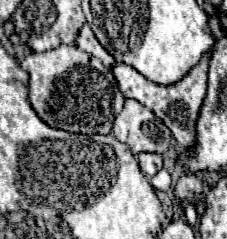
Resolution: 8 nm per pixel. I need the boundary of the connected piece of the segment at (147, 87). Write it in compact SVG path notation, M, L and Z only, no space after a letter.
M206 52L200 62L180 80L180 82L174 82L170 86L160 86L152 80L148 80L146 76L142 76L140 72L136 72L132 66L126 66L126 64L118 64L114 66L114 76L118 80L118 86L120 90L124 92L126 98L134 98L138 100L140 104L144 104L146 108L150 108L172 132L172 136L176 138L176 142L182 146L182 148L190 148L196 140L196 132L194 132L194 126L196 126L196 116L200 112L200 104L206 96L206 76L208 76L208 62L210 62L210 54Z

